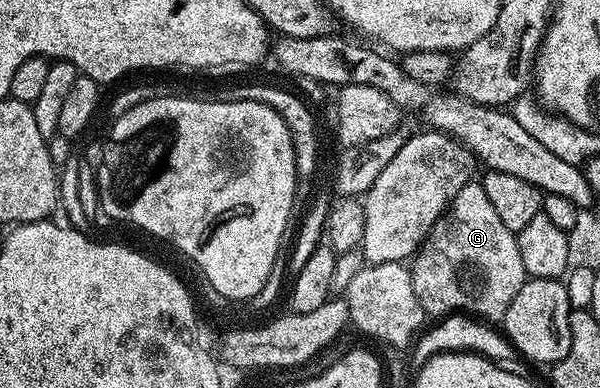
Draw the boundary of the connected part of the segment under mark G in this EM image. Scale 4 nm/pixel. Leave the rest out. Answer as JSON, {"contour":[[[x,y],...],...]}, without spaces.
{"contour":[[[472,180],[461,190],[457,190],[457,198],[453,198],[451,207],[443,217],[435,223],[435,227],[427,239],[419,245],[409,264],[413,278],[413,290],[421,302],[424,313],[428,317],[442,318],[452,313],[466,313],[484,322],[502,321],[505,310],[509,310],[509,302],[517,298],[517,290],[526,284],[529,277],[525,266],[521,266],[521,250],[516,233],[510,232],[501,222],[497,210],[485,194],[480,181]]]}

